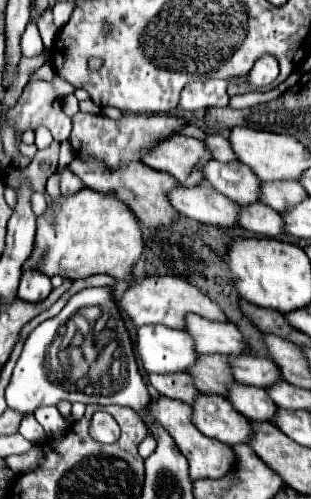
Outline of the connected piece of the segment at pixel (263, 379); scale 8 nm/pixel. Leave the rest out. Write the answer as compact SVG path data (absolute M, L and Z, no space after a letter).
M241 354L241 356L231 356L229 362L235 380L239 380L241 384L267 388L283 380L279 378L279 370L275 370L275 362L271 362L271 358Z

